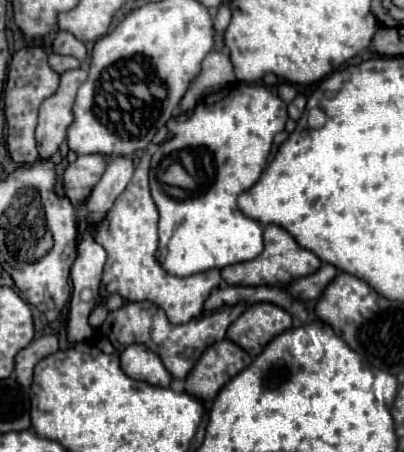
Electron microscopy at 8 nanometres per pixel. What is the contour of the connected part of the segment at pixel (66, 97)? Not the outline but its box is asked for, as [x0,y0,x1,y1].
[36,68,88,158]

